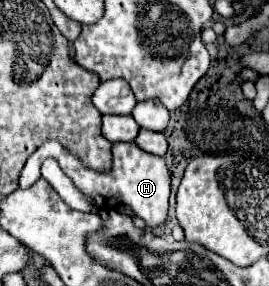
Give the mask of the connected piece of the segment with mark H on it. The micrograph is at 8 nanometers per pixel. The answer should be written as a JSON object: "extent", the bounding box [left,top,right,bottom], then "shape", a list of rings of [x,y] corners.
{"extent":[18,140,170,228],"shape":[[[48,140],[24,164],[22,174],[20,174],[20,182],[18,182],[20,188],[30,188],[40,178],[40,166],[42,166],[42,162],[46,158],[54,158],[60,164],[62,172],[68,178],[72,178],[74,186],[82,194],[94,198],[98,206],[104,206],[104,200],[114,198],[116,204],[126,204],[128,208],[132,208],[132,212],[136,216],[140,216],[146,222],[148,228],[154,228],[154,226],[162,224],[166,220],[166,216],[168,216],[170,172],[168,172],[166,164],[164,164],[164,158],[140,150],[134,142],[130,142],[130,144],[128,142],[120,142],[120,144],[116,142],[112,146],[112,160],[114,160],[112,162],[112,170],[104,174],[104,172],[96,172],[96,170],[90,170],[90,168],[82,166],[80,160],[72,152],[64,150],[64,146],[60,146],[60,142]]]}

